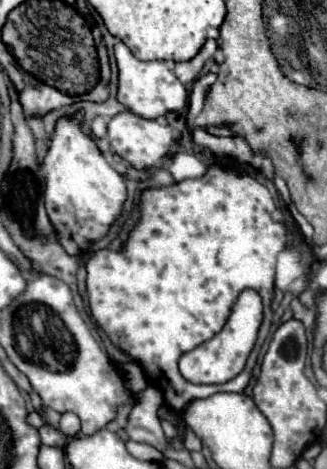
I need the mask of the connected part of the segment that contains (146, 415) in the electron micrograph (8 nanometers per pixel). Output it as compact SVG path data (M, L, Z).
M147 387L141 393L141 397L133 405L127 425L125 425L125 433L129 439L149 443L149 445L157 447L159 451L167 449L169 443L161 429L161 421L157 417L157 409L161 407L161 403L163 403L163 395L157 389Z

